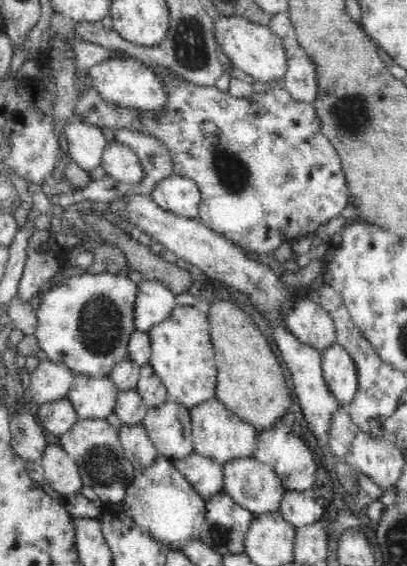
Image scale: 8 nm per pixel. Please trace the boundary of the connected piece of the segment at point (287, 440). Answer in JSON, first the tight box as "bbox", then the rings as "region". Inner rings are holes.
{"bbox":[252,426,316,492],"region":[[[275,426],[259,432],[257,446],[252,457],[260,464],[267,464],[272,468],[287,491],[311,492],[312,485],[316,481],[316,463],[314,457],[310,454],[310,450],[308,450],[308,446],[302,438],[293,432],[286,432]]]}

